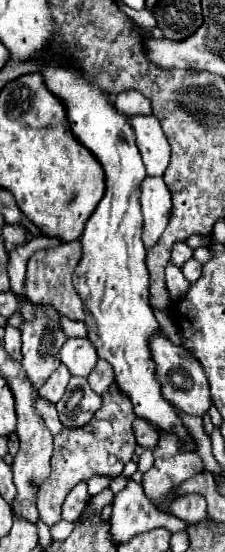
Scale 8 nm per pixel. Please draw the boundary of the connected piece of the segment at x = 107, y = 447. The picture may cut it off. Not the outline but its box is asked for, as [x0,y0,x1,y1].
[38,384,136,526]

